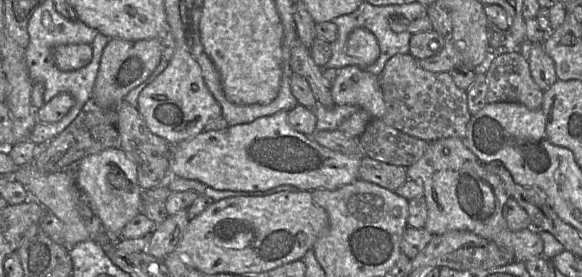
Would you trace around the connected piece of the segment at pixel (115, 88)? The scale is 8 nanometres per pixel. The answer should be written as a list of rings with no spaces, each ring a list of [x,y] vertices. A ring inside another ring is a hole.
[[[112,38],[105,47],[92,98],[103,108],[115,108],[133,88],[145,81],[162,59],[162,39],[124,40]]]

